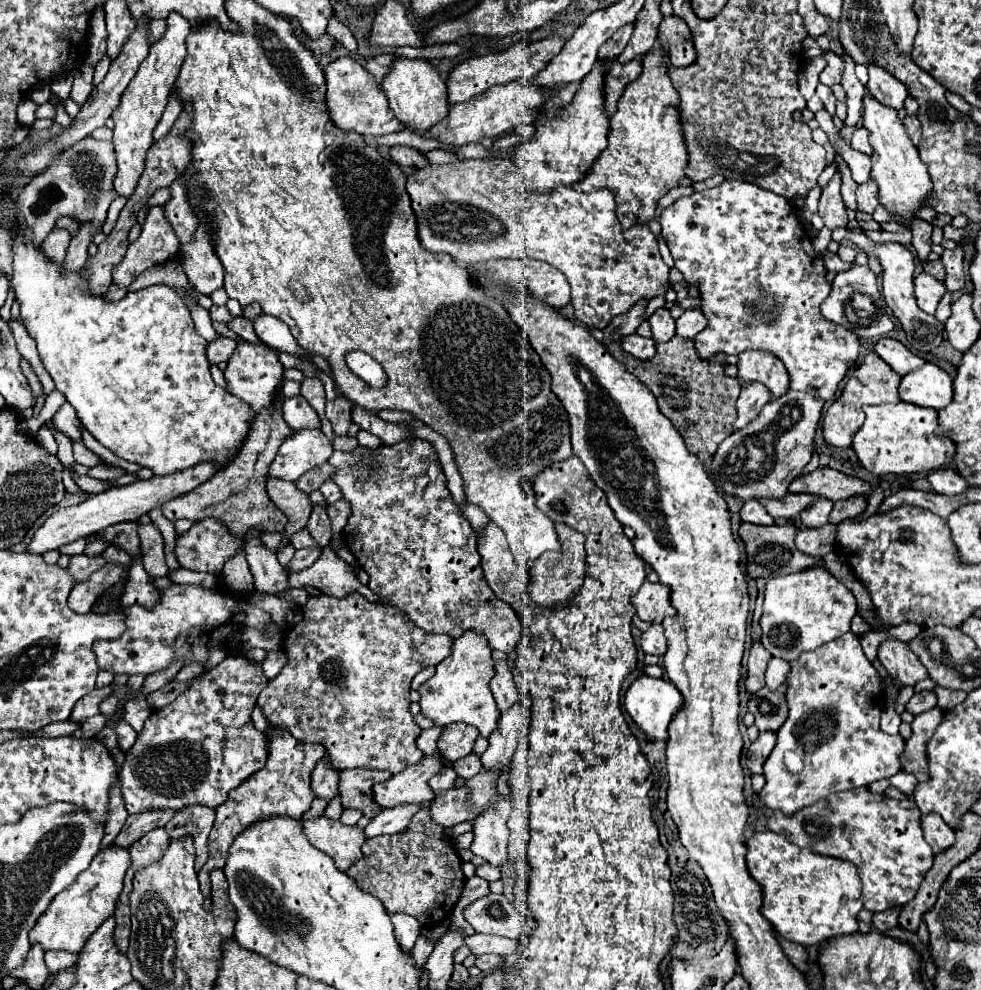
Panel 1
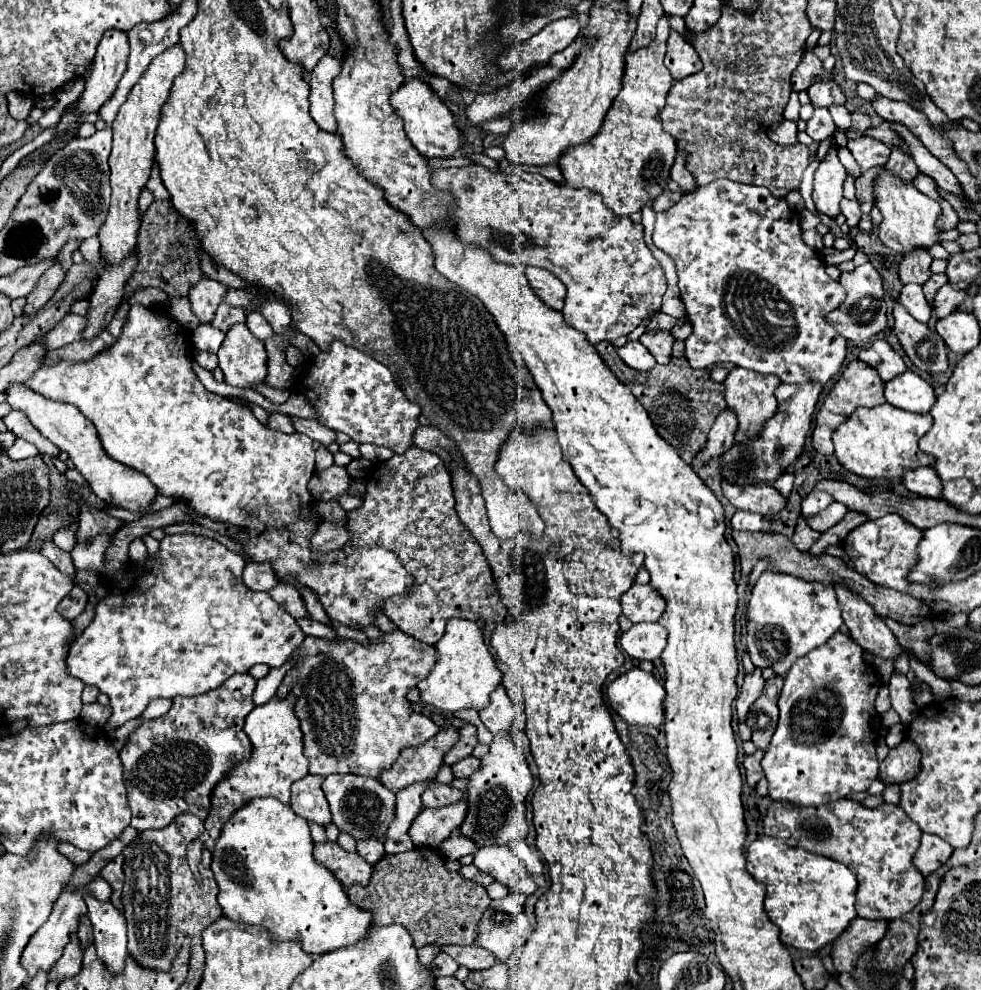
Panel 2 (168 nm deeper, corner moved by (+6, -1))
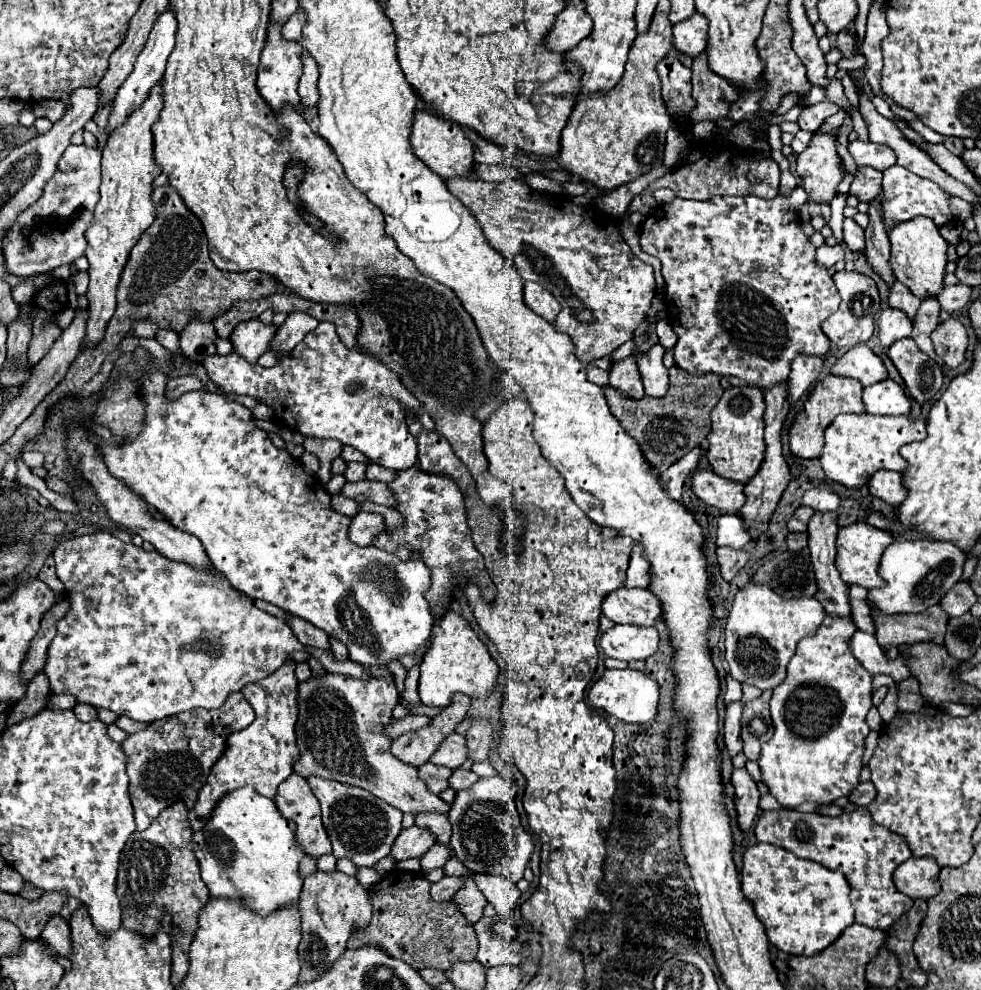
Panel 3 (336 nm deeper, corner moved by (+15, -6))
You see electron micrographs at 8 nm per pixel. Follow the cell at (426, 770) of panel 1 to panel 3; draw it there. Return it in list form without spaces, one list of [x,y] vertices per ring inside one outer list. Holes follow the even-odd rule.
[[[460,693],[454,695],[452,703],[438,717],[434,717],[430,727],[404,733],[396,741],[392,741],[392,755],[416,767],[424,765],[430,759],[430,755],[440,747],[440,743],[464,719],[468,707],[470,707],[470,699],[466,695],[460,695]]]

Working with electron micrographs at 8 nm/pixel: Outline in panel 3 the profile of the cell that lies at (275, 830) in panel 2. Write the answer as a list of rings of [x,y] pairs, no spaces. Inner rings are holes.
[[[252,787],[236,789],[224,795],[224,801],[218,801],[212,817],[206,821],[200,833],[194,833],[192,841],[196,841],[194,853],[200,861],[202,879],[208,885],[212,897],[242,901],[248,909],[252,909],[252,913],[260,917],[272,915],[280,907],[292,905],[300,899],[302,877],[298,865],[304,857],[304,849],[300,849],[300,843],[296,841],[296,825],[292,825],[292,821],[278,813],[276,803],[272,799],[256,793]]]

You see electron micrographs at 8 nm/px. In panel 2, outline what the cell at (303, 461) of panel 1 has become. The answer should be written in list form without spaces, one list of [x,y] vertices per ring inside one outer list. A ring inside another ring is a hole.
[[[135,304],[131,306],[129,310],[129,322],[123,326],[123,332],[117,340],[115,346],[111,346],[109,350],[103,350],[101,354],[93,356],[91,360],[85,360],[85,362],[61,362],[61,364],[55,364],[55,366],[43,366],[39,370],[33,372],[33,376],[25,382],[27,388],[31,388],[33,392],[39,392],[43,394],[45,398],[51,398],[51,400],[59,400],[59,402],[69,402],[69,404],[75,404],[81,414],[85,418],[89,418],[95,428],[97,428],[97,434],[101,438],[101,444],[105,448],[105,452],[133,468],[133,470],[139,470],[143,472],[159,490],[159,494],[163,496],[171,496],[171,498],[177,498],[177,500],[185,500],[187,506],[197,512],[199,516],[205,516],[205,518],[211,518],[213,522],[227,522],[231,526],[237,528],[233,540],[241,544],[241,550],[249,556],[249,562],[267,562],[277,580],[283,582],[283,584],[291,584],[291,586],[305,586],[309,588],[321,602],[323,610],[327,612],[327,616],[331,620],[337,620],[349,628],[367,628],[367,626],[375,626],[375,618],[377,614],[383,610],[383,604],[385,600],[389,600],[391,596],[405,596],[409,592],[409,586],[415,582],[413,576],[403,568],[403,564],[399,562],[399,558],[387,550],[387,548],[353,548],[353,546],[343,546],[339,550],[333,550],[329,554],[321,554],[321,552],[311,552],[311,536],[317,532],[319,524],[323,522],[319,514],[315,514],[315,498],[309,494],[307,490],[307,484],[311,480],[311,476],[315,474],[315,450],[313,450],[313,442],[309,440],[309,436],[305,434],[285,434],[279,431],[271,430],[266,428],[265,425],[261,424],[253,412],[247,408],[247,406],[241,406],[229,398],[223,398],[223,396],[217,396],[213,392],[207,392],[205,386],[197,380],[193,368],[191,368],[191,346],[189,346],[189,338],[185,334],[185,330],[175,324],[173,318],[169,318],[167,314],[161,314],[161,312],[155,312],[153,308],[145,308],[141,304]]]

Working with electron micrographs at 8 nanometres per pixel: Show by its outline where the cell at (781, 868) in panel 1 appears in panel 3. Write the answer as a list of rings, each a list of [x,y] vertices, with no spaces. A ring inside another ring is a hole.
[[[756,843],[744,853],[742,891],[764,923],[770,943],[790,955],[816,955],[854,923],[850,885],[840,871],[830,871],[770,843]]]

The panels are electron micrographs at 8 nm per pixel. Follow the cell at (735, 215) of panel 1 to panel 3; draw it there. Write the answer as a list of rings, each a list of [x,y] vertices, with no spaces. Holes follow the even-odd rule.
[[[798,185],[790,197],[782,197],[776,195],[774,199],[760,199],[760,197],[712,197],[708,201],[694,201],[694,199],[680,199],[676,197],[672,203],[660,205],[656,207],[646,221],[642,223],[640,229],[640,247],[644,253],[654,255],[662,261],[662,275],[666,281],[666,311],[668,311],[668,321],[674,329],[674,333],[678,335],[678,343],[674,347],[674,363],[678,367],[682,367],[684,371],[692,373],[692,375],[704,375],[704,373],[718,373],[718,375],[734,375],[744,379],[746,383],[758,385],[762,389],[768,387],[776,387],[780,383],[784,383],[788,379],[790,373],[790,365],[798,355],[804,357],[822,357],[826,359],[828,351],[830,351],[830,341],[828,337],[822,333],[820,325],[826,317],[830,317],[838,305],[840,305],[840,295],[838,289],[832,281],[832,277],[828,275],[828,271],[824,267],[820,267],[814,259],[814,247],[808,243],[808,237],[802,233],[800,229],[800,217],[798,217],[798,209],[802,207],[802,203],[806,201],[806,193],[804,189]]]

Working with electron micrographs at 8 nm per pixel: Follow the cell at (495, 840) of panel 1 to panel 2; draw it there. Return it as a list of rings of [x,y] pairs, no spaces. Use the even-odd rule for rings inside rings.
[[[483,846],[483,848],[479,848],[479,850],[475,852],[473,864],[475,864],[481,872],[491,874],[497,882],[501,882],[503,886],[507,886],[509,890],[515,888],[515,892],[519,892],[519,894],[523,894],[523,896],[531,896],[531,894],[535,894],[537,888],[539,888],[539,886],[535,884],[533,876],[527,874],[525,864],[509,850],[509,846]]]

